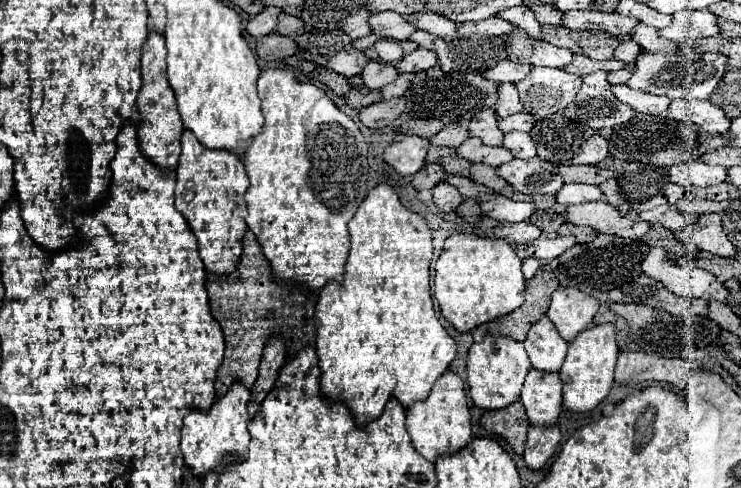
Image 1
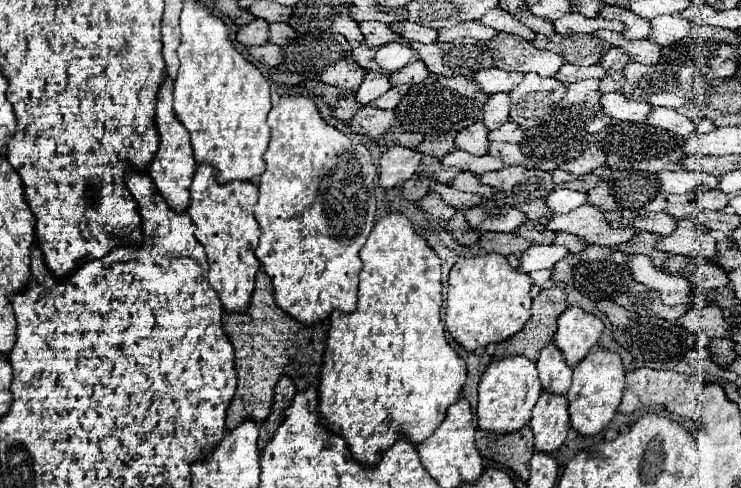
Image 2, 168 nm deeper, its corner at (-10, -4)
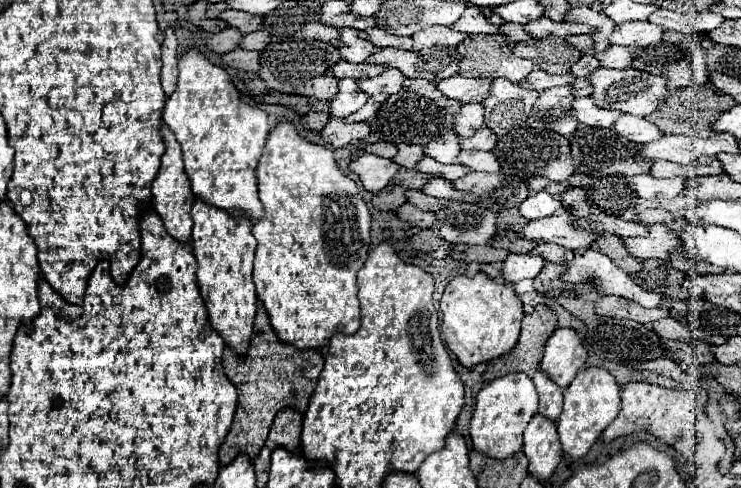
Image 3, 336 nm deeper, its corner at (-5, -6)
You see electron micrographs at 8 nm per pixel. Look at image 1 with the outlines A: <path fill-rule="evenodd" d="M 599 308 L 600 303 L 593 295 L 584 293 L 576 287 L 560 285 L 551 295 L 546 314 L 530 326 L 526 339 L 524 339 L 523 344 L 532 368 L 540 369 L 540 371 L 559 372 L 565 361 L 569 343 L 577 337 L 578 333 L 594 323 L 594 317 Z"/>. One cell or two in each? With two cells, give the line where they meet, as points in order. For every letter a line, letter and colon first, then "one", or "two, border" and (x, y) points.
A: two, border (546, 314), (557, 329), (557, 332), (568, 343)

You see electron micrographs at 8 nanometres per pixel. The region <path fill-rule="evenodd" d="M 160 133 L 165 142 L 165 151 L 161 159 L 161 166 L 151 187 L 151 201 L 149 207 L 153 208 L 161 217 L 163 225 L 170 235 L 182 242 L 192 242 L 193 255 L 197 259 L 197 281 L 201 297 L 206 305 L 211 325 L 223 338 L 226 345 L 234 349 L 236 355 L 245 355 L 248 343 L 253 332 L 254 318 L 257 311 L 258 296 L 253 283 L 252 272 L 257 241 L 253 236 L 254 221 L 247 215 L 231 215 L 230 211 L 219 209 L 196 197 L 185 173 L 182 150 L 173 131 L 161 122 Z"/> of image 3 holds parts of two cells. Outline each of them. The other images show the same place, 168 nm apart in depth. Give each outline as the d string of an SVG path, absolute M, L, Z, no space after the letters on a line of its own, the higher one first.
M161 122L160 133L165 142L165 151L161 159L161 166L153 181L151 187L151 201L149 207L153 208L157 215L161 217L163 225L170 235L182 242L191 242L191 233L193 227L192 217L190 215L191 206L197 198L192 189L187 173L185 173L184 162L182 159L182 150L173 131L165 123Z
M195 198L190 215L193 221L191 242L197 259L197 281L211 325L236 355L245 355L253 332L258 296L252 272L257 241L253 236L254 221L247 215L231 215Z

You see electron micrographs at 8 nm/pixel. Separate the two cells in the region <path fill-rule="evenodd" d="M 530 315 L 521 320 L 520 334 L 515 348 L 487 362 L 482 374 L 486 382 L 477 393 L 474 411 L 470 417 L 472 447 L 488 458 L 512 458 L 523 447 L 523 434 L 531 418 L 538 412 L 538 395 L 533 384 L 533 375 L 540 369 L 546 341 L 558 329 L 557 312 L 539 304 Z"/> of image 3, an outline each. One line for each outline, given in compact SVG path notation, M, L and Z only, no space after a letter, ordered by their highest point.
M539 304L534 309L535 311L521 320L515 348L487 362L487 369L482 374L485 382L491 382L514 371L523 371L533 378L537 369L540 369L546 341L555 329L558 329L558 316L557 312L544 304Z
M514 371L486 382L477 393L470 417L472 447L488 458L512 458L523 447L523 434L531 418L538 412L538 395L533 380L523 371Z

